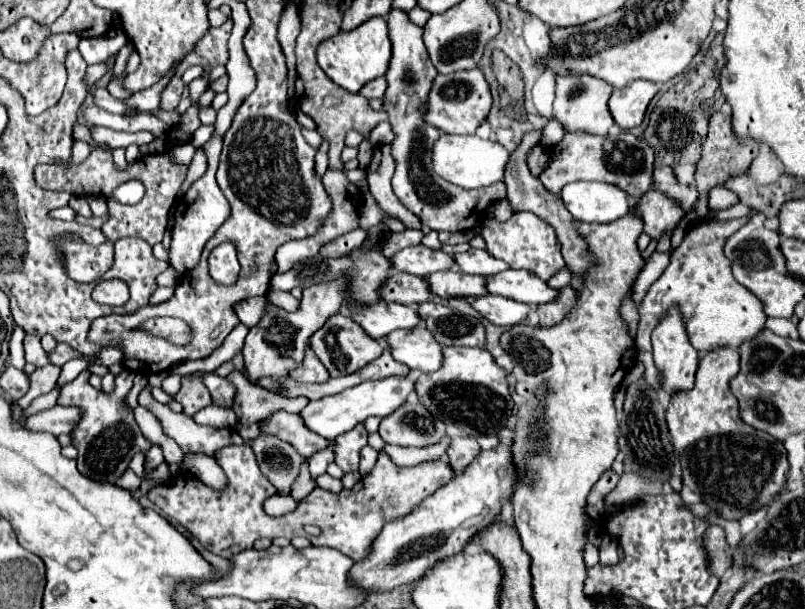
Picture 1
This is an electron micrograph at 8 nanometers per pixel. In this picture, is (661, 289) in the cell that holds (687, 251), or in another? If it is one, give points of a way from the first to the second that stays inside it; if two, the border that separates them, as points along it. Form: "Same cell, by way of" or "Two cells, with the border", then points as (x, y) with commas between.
Same cell, by way of (673, 267)

